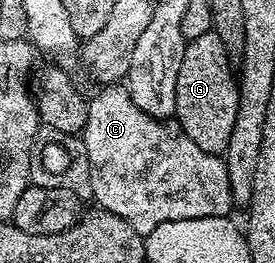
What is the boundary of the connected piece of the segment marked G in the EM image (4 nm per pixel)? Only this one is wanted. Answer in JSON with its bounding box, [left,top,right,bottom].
[174,32,239,155]

